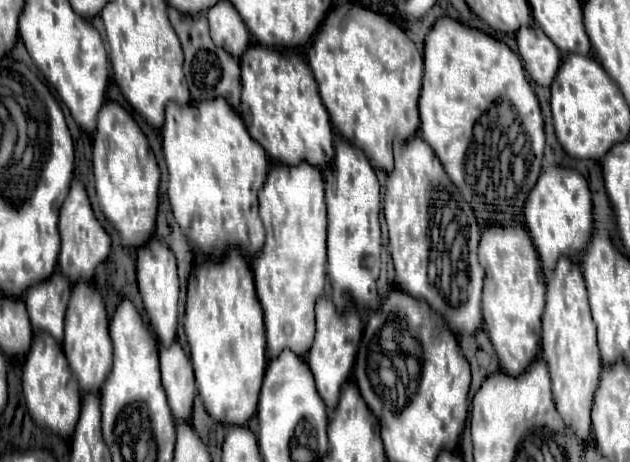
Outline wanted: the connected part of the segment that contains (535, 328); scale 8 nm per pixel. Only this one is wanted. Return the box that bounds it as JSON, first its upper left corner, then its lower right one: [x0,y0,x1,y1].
[478,222,546,376]

